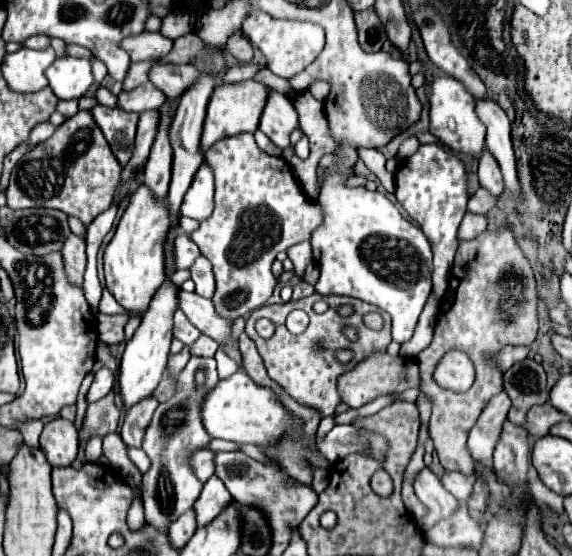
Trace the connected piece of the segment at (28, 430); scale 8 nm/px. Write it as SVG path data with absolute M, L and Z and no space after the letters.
M31 420L31 422L19 426L19 432L23 434L25 444L31 446L31 448L39 446L39 434L41 434L41 430L43 430L43 422L41 420L35 420L35 422Z

